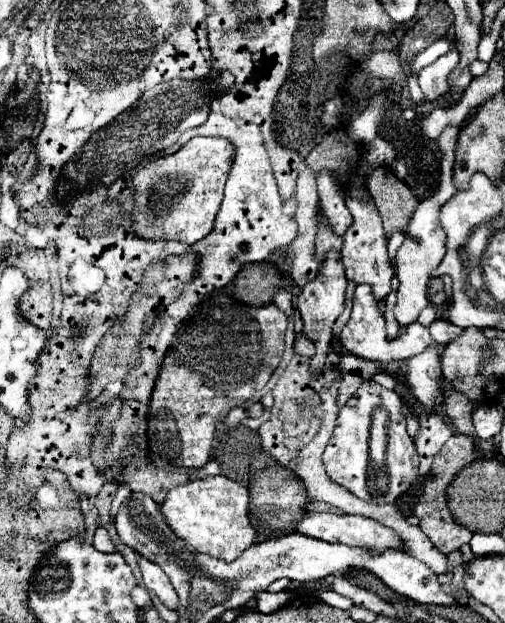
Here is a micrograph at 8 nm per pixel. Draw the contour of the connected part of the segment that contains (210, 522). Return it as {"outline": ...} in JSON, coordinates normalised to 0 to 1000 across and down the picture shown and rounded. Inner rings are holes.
{"outline":[[[448,764],[388,767],[384,774],[341,783],[329,796],[329,806],[317,809],[317,822],[345,857],[368,867],[388,886],[404,886],[448,902],[471,896],[515,864],[515,851],[503,848],[495,835],[491,783]]]}

